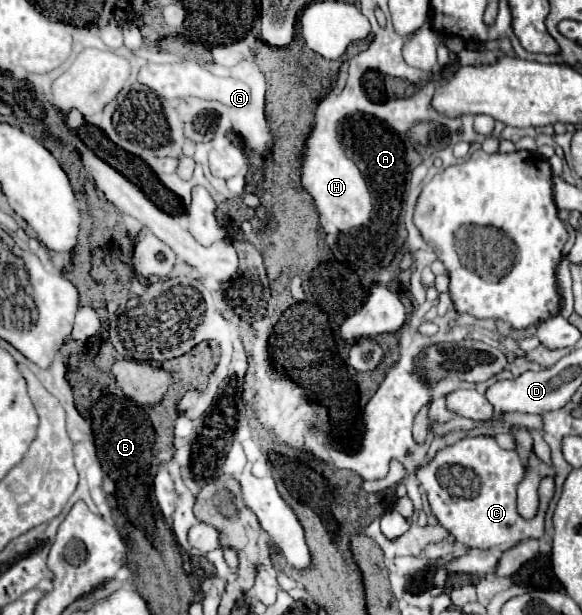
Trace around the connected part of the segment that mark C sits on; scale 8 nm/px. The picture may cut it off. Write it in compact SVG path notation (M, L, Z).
M487 435L459 439L457 443L439 451L431 463L423 465L417 471L417 479L427 493L433 515L449 531L449 535L453 535L455 541L463 543L469 549L491 549L497 553L505 553L529 537L541 539L545 533L545 514L555 492L554 479L544 477L541 480L538 489L540 498L538 512L533 519L523 519L517 513L517 485L523 481L523 477L525 477L525 465L521 461L519 453L501 449L497 445L497 441L493 437L487 437Z

